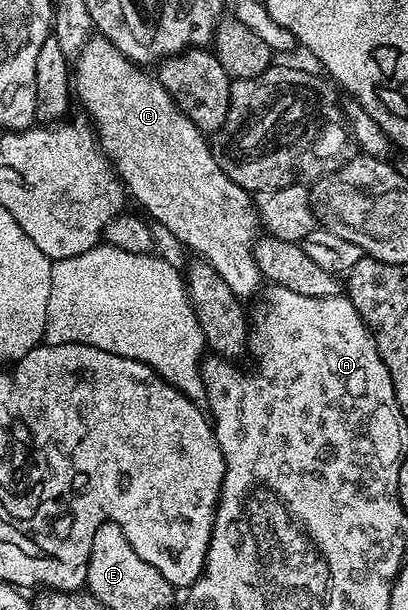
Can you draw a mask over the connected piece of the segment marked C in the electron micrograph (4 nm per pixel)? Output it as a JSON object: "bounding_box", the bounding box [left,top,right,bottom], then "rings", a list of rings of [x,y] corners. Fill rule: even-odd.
{"bounding_box":[75,36,263,300],"rings":[[[93,36],[75,59],[75,94],[81,97],[82,104],[89,112],[88,117],[95,127],[99,145],[121,179],[128,197],[132,201],[134,198],[145,208],[144,213],[150,219],[163,224],[193,254],[197,253],[194,255],[198,259],[209,262],[211,268],[223,276],[227,288],[231,288],[237,298],[248,300],[263,286],[253,255],[253,243],[259,237],[259,219],[254,199],[250,191],[239,188],[239,184],[235,184],[235,180],[231,180],[231,176],[219,168],[212,145],[208,141],[205,143],[206,135],[195,124],[191,124],[191,120],[187,120],[161,81],[149,73],[148,69],[123,56],[115,44],[100,36]]]}

